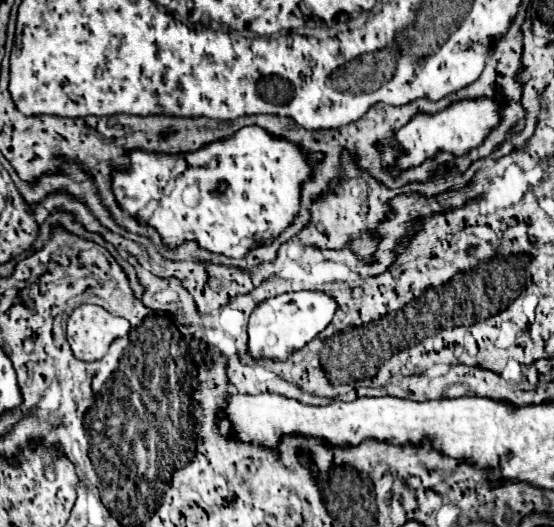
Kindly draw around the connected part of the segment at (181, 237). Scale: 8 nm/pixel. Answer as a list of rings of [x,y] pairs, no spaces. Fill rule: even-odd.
[[[244,126],[230,138],[206,144],[196,152],[184,152],[182,156],[186,158],[188,168],[174,180],[172,190],[166,190],[172,162],[160,160],[154,152],[144,150],[132,150],[128,156],[130,168],[124,172],[112,170],[112,192],[120,208],[138,222],[152,226],[160,234],[162,244],[168,248],[178,248],[180,244],[194,240],[200,248],[214,254],[224,254],[228,258],[244,258],[254,246],[270,246],[282,234],[282,230],[294,224],[300,210],[302,184],[312,176],[314,166],[324,158],[322,152],[304,154],[300,144],[268,136],[268,132],[264,132],[260,126]],[[200,170],[204,170],[204,176],[196,176]],[[222,182],[226,182],[226,190],[220,190],[218,196],[218,184]]]

